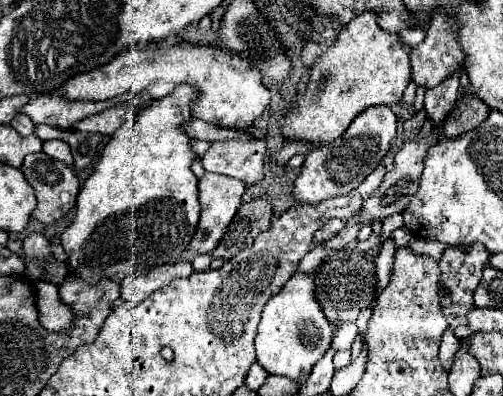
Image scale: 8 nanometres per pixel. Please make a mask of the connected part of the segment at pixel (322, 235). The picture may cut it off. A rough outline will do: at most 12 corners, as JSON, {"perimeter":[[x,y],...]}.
{"perimeter":[[330,218],[314,234],[314,242],[322,242],[334,238],[342,226],[342,220]]}

